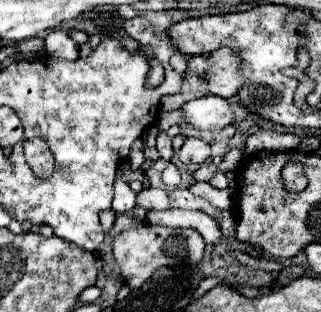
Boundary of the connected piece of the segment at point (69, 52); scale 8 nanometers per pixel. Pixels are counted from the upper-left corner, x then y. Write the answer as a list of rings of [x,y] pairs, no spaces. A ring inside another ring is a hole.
[[[52,32],[44,42],[46,42],[46,54],[50,56],[64,60],[78,58],[78,44],[66,32]]]

